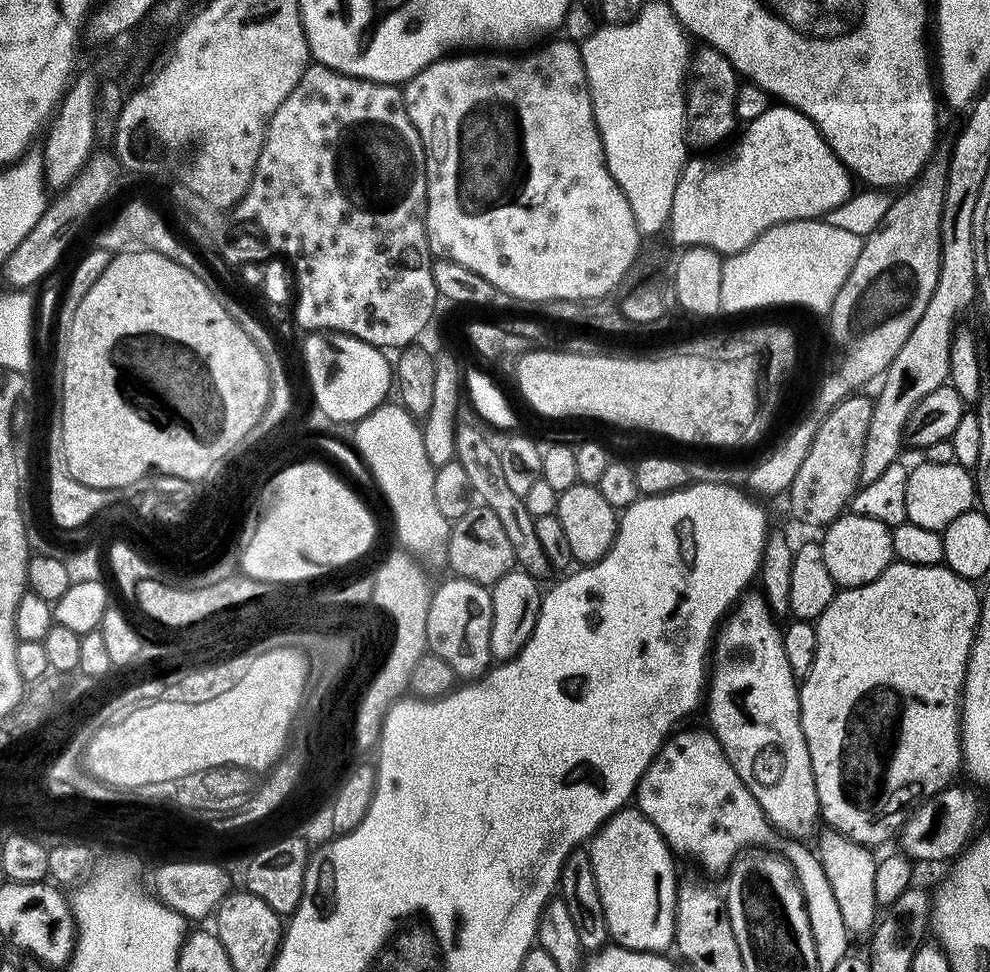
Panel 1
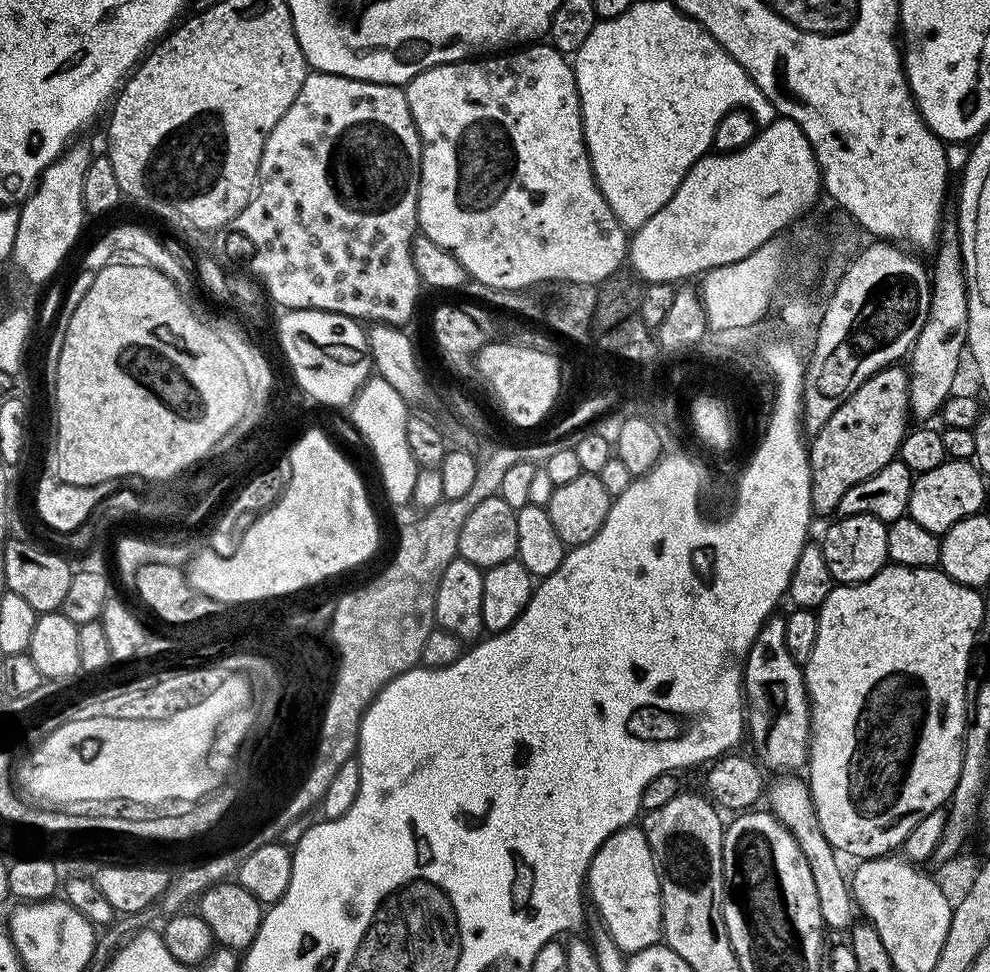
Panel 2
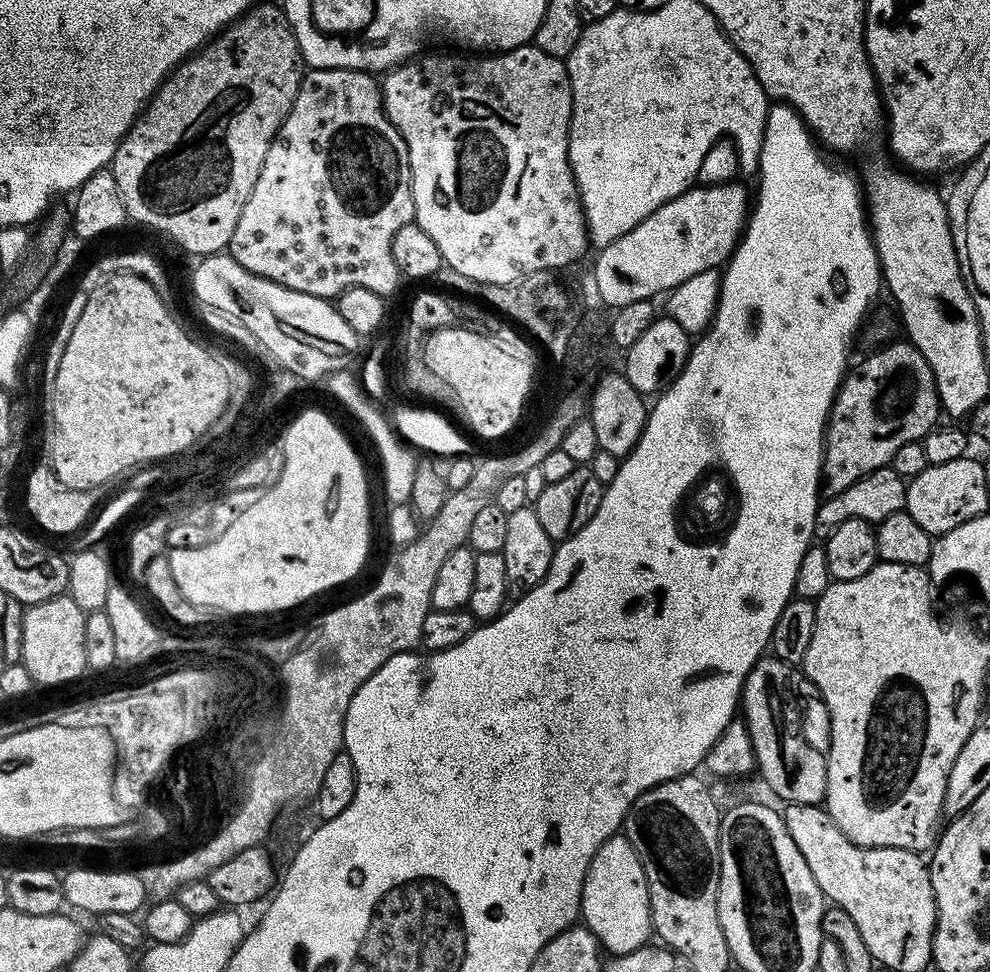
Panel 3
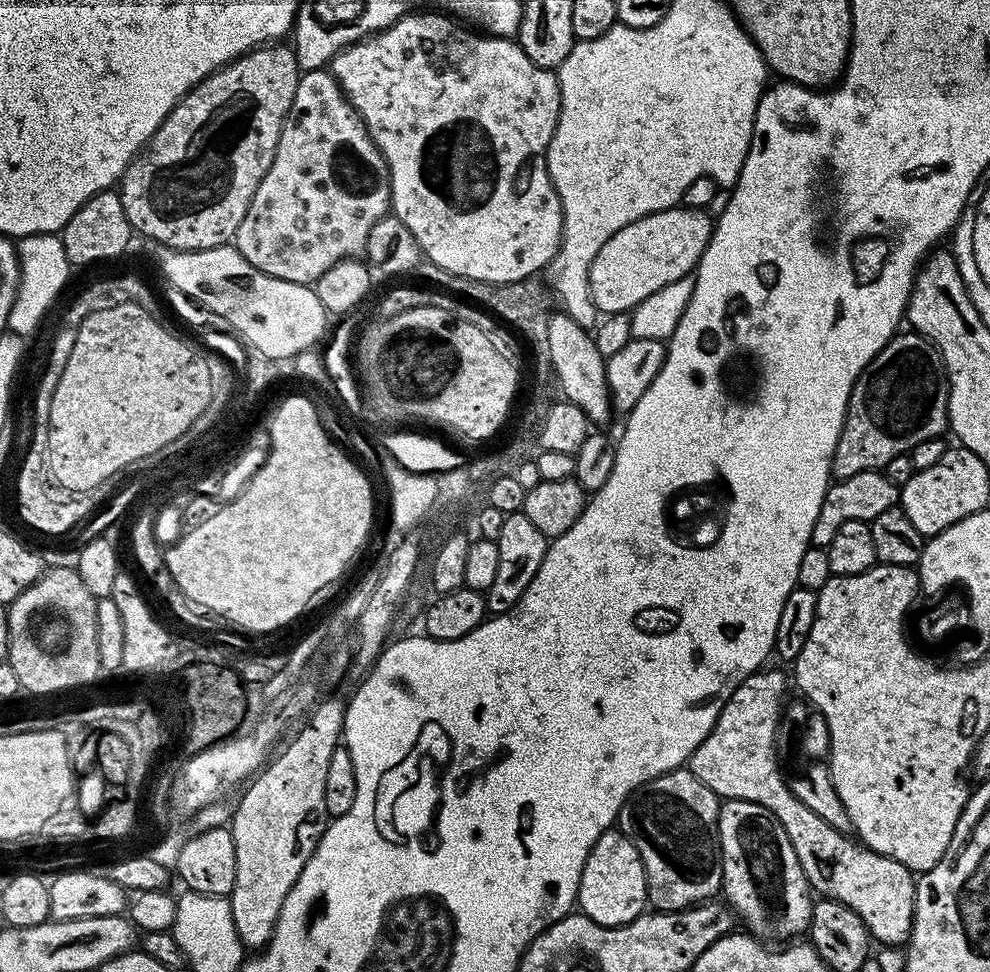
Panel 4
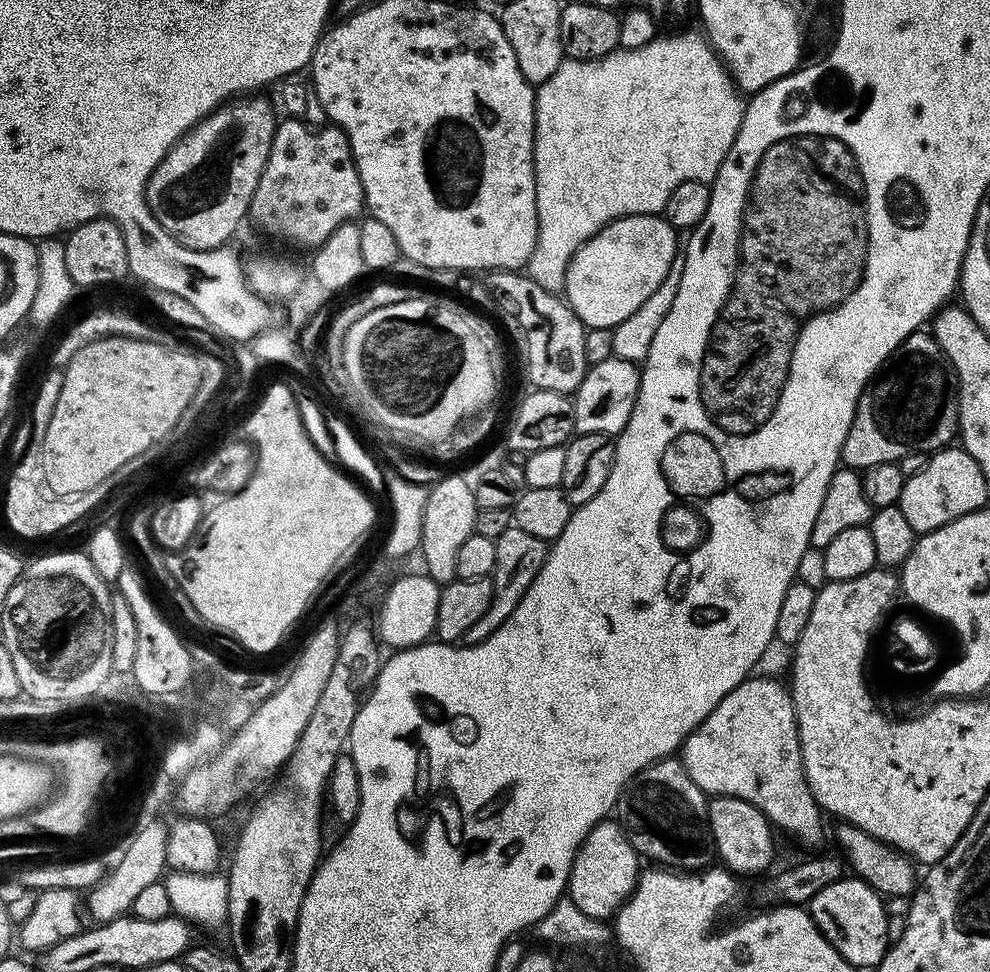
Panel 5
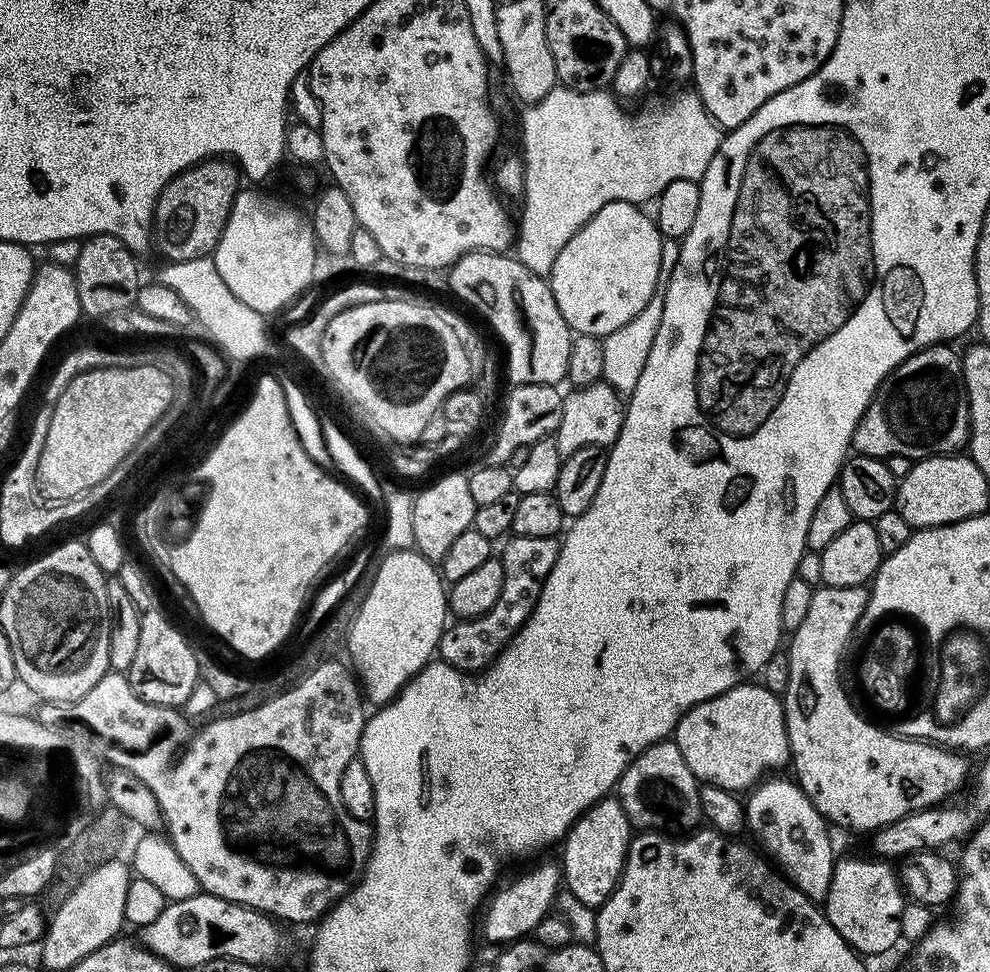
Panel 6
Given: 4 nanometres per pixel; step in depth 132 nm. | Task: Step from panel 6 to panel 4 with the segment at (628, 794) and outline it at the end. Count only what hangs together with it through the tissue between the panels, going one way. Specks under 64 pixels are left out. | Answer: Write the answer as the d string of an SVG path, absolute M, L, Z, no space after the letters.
M687 767L675 768L673 772L662 774L641 788L635 788L620 808L618 830L638 850L642 866L646 870L648 883L648 904L658 912L681 912L684 908L699 906L711 901L712 896L721 891L724 867L720 861L720 821L721 797L715 796L708 787Z

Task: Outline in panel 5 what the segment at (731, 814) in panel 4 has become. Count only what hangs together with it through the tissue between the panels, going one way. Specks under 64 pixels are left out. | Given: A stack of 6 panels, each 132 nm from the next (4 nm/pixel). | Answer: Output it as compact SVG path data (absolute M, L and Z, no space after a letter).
M718 796L708 801L708 817L716 843L716 855L729 872L764 872L771 866L776 856L776 844L772 841L774 828L754 805L736 796Z

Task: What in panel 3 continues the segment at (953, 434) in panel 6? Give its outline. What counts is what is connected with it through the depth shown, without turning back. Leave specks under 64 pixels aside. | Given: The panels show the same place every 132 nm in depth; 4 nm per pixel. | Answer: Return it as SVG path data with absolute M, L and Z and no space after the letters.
M889 342L883 346L877 347L876 352L872 352L860 365L853 367L851 371L845 375L840 382L840 388L836 391L836 401L832 404L832 410L828 414L828 426L824 434L824 458L822 461L822 492L825 497L834 494L842 494L842 490L846 490L846 486L854 486L854 482L858 482L858 478L862 478L866 474L870 474L879 468L887 468L891 465L894 453L901 448L906 442L914 442L915 440L923 441L924 436L932 428L936 427L942 416L940 407L940 395L936 389L934 382L934 370L930 370L930 362L926 362L926 358L922 358L922 354L910 342L904 344L895 344Z

